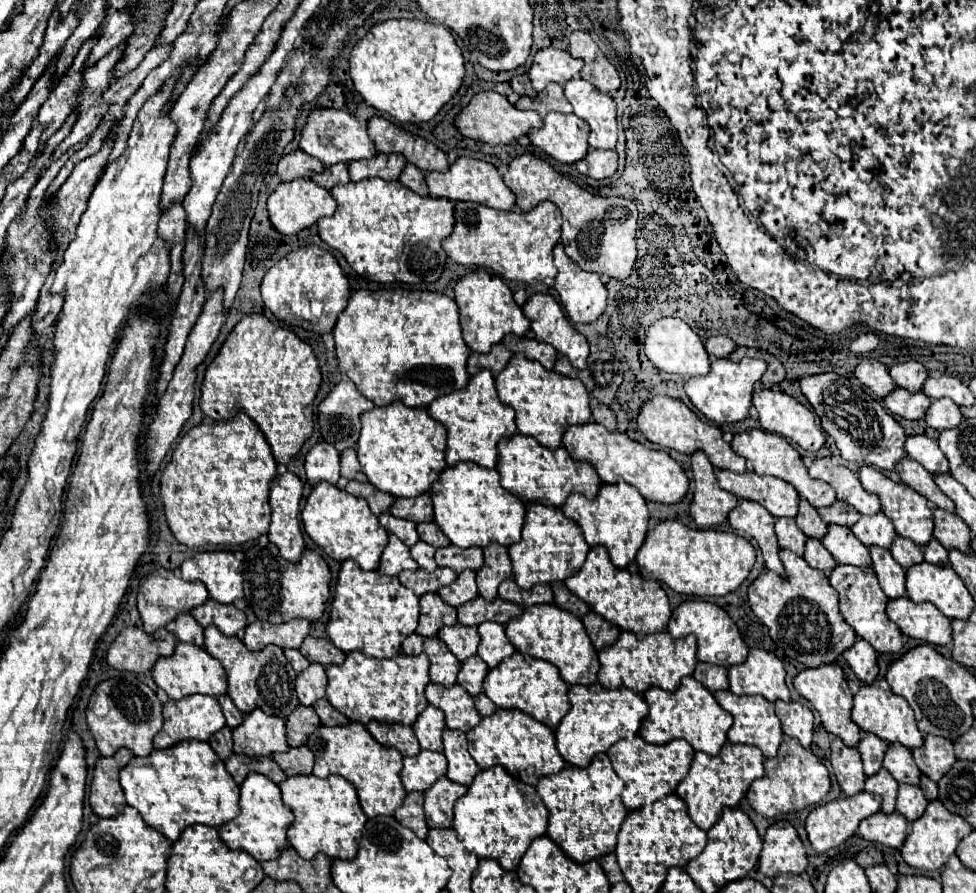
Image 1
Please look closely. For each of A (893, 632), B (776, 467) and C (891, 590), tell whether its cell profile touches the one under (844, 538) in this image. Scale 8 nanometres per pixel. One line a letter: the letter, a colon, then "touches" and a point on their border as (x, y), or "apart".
A: touches (854, 564)
B: apart
C: touches (870, 556)

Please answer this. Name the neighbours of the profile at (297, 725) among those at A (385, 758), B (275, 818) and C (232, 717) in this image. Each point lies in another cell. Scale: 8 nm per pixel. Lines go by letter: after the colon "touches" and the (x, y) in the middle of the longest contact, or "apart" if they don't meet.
A: touches (311, 732)
B: apart
C: apart

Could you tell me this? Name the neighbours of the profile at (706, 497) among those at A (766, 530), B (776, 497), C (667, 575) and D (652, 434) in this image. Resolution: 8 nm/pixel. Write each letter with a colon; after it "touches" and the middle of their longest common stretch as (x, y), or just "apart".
A: touches (731, 510)
B: touches (724, 488)
C: touches (705, 528)
D: touches (706, 456)

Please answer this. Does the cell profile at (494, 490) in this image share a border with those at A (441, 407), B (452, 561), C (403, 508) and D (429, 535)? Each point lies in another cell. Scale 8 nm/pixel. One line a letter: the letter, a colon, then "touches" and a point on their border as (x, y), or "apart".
A: touches (473, 462)
B: touches (465, 547)
C: touches (432, 505)
D: touches (442, 531)

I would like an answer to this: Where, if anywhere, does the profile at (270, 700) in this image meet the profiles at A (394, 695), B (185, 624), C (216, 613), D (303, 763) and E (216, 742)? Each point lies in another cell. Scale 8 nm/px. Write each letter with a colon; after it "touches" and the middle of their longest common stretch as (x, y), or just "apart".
A: apart
B: touches (203, 637)
C: touches (220, 630)
D: apart
E: apart

